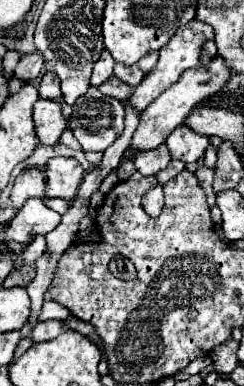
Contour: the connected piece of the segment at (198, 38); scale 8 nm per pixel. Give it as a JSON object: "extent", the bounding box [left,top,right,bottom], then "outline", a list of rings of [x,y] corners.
{"extent":[129,19,215,111],"outline":[[[193,19],[189,21],[185,27],[179,27],[175,31],[175,35],[163,45],[163,49],[159,49],[159,63],[157,67],[135,87],[135,93],[129,97],[129,103],[133,107],[137,107],[139,111],[143,111],[149,103],[153,103],[169,85],[173,85],[179,75],[189,69],[189,67],[197,67],[199,65],[199,51],[201,51],[201,45],[209,39],[215,39],[215,31],[211,25],[207,23],[201,23],[199,19]]]}

